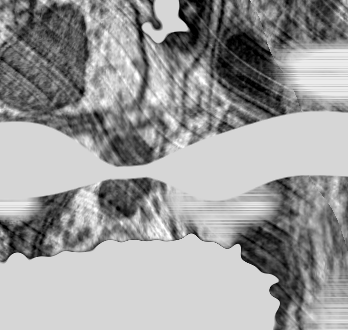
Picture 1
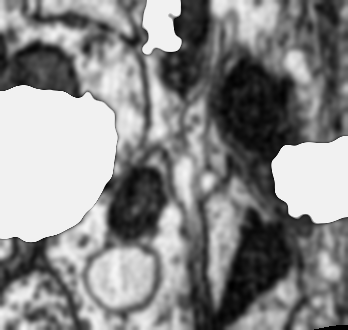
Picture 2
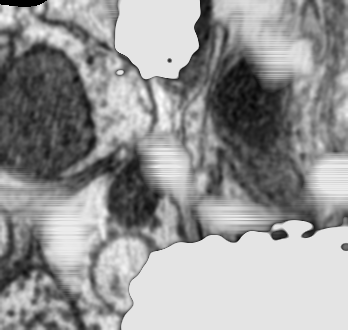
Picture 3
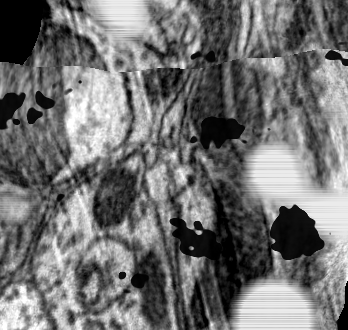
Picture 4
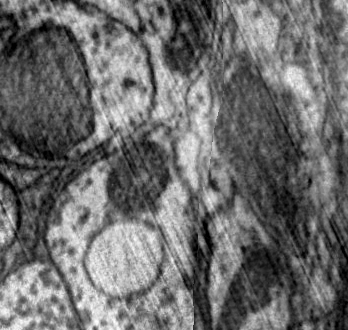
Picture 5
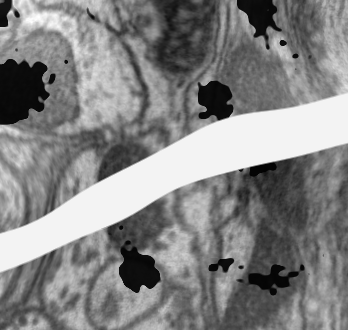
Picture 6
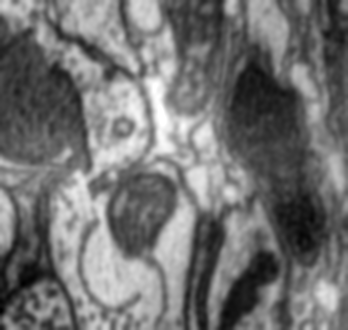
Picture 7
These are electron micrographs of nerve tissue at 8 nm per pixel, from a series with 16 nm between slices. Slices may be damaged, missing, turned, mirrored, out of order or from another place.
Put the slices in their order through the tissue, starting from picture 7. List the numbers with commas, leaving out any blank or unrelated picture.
7, 5, 2, 3, 6, 1, 4

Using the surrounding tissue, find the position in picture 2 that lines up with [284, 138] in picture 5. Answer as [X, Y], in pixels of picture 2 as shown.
[283, 125]

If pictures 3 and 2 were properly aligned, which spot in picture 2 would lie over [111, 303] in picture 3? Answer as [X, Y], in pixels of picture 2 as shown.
[100, 299]

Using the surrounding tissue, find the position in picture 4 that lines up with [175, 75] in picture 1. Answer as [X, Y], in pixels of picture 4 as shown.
[155, 117]

